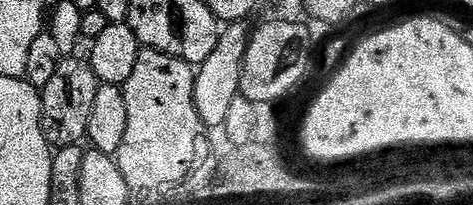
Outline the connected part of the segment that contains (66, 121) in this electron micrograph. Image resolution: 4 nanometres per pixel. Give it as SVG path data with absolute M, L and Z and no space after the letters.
M63 57L58 61L55 72L47 79L47 84L42 84L43 96L43 132L47 142L52 148L73 147L82 144L87 139L89 129L89 113L93 113L93 97L97 97L97 89L100 87L99 78L93 73L90 62L86 58Z

